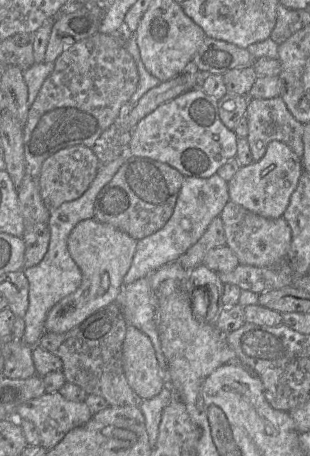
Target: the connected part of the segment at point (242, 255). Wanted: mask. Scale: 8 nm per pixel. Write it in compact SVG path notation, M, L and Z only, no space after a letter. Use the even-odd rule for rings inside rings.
M229 200L223 208L220 218L226 246L234 252L240 264L269 267L286 257L290 249L292 233L283 217L265 218Z

